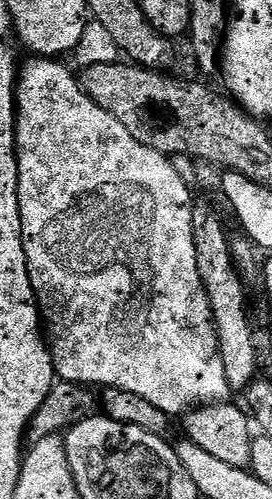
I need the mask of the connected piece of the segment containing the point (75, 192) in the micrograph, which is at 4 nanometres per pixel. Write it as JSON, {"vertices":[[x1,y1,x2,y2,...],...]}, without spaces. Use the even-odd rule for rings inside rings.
{"vertices":[[33,57,19,67,16,83,16,122,22,122,22,132,26,130,28,140,16,138,16,159,18,160,18,208,22,220,22,240,26,252,28,275,36,293,36,305,42,319,42,329,46,335,48,351,52,353,52,363,57,379,65,382,79,382,89,388,122,389,142,396,154,408,161,409,169,416,183,416,201,404,227,403,230,398,226,368,222,368,220,345,216,335,216,322,212,319,212,309,208,297,202,293,198,260,194,252,194,228,190,225,190,216,194,197,188,191,189,183,175,171,172,158,159,154,134,140,126,132,123,124,110,116,103,108,98,108,80,86,77,75,63,66,56,58],[56,216,66,216,64,232,50,234,44,232,46,226]]}

